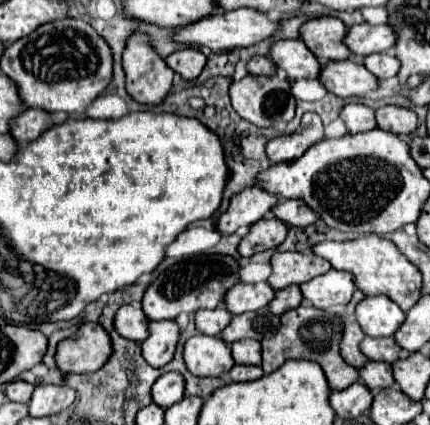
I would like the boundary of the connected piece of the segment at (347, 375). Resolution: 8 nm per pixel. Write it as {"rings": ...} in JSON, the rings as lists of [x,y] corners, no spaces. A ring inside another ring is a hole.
{"rings":[[[302,303],[300,307],[284,313],[278,333],[274,337],[262,341],[262,369],[264,369],[264,373],[272,373],[286,359],[308,359],[308,361],[316,361],[324,369],[332,391],[340,391],[340,389],[346,389],[348,385],[356,383],[360,377],[358,369],[348,365],[344,361],[344,357],[340,355],[342,325],[344,325],[344,321],[338,315],[322,311],[322,309],[308,305],[308,303]]]}

